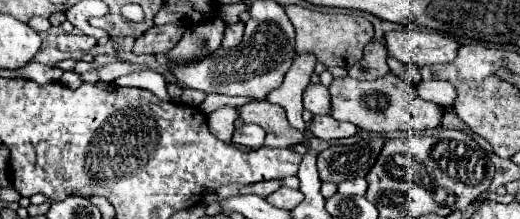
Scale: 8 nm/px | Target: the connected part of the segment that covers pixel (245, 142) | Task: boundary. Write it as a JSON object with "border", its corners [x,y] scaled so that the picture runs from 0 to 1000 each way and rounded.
{"border":[[[469,566],[465,584],[454,584],[446,648],[458,667],[473,667],[477,685],[500,685],[508,658],[508,594],[492,566]]]}

